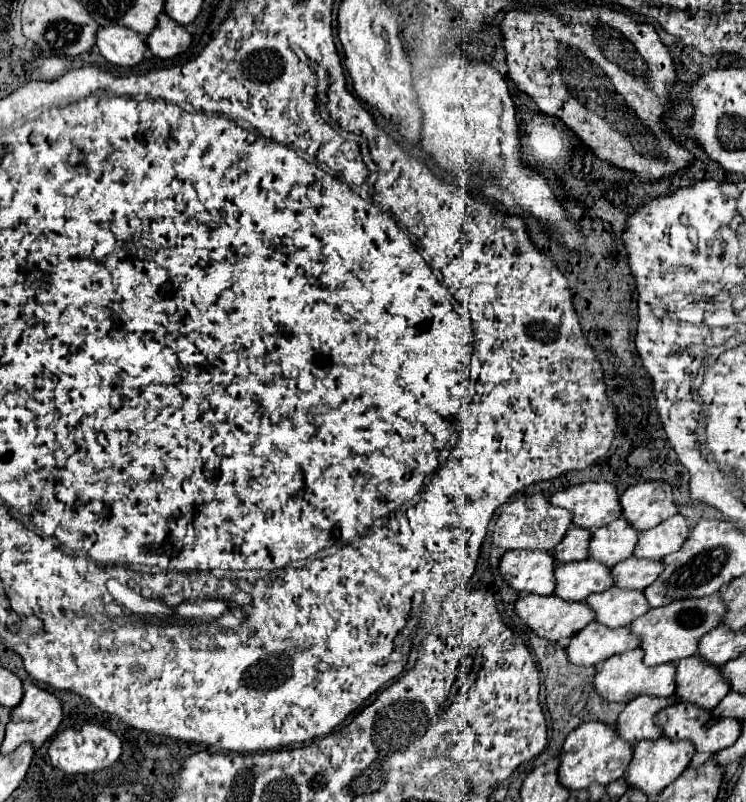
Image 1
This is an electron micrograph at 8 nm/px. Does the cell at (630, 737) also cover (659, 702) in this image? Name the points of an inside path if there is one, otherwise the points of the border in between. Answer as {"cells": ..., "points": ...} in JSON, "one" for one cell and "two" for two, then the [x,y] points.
{"cells":"one","points":[[634,728]]}

